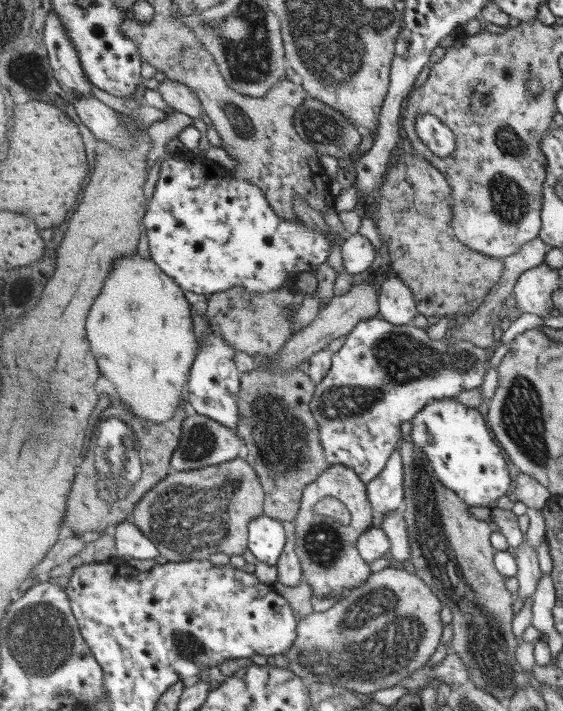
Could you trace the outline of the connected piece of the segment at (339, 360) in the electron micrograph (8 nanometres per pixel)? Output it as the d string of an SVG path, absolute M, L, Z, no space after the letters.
M377 317L359 321L345 339L344 345L334 354L328 375L316 386L311 407L314 419L320 425L320 441L329 464L354 468L365 484L384 471L400 446L401 424L413 420L432 400L451 399L461 392L481 388L491 357L491 350L475 346L473 342L432 340L423 328L413 324L397 326Z

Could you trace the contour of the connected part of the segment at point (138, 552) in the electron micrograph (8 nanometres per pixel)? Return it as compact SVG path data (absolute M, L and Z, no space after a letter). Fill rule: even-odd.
M119 520L113 534L118 544L118 554L129 560L147 560L159 554L156 544L135 524Z

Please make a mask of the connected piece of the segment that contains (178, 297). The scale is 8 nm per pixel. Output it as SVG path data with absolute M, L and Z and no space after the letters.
M141 254L127 255L121 257L109 271L108 278L105 279L103 292L95 299L93 306L90 308L87 320L88 339L92 345L93 352L97 356L97 362L101 367L102 376L107 376L111 382L115 382L115 388L119 392L119 400L127 403L130 409L134 410L136 415L142 419L159 424L168 422L176 412L179 411L180 404L185 403L187 398L187 382L192 366L196 362L196 356L199 352L200 342L197 340L194 320L192 319L192 305L187 302L185 292L182 286L171 278L153 259L145 258Z

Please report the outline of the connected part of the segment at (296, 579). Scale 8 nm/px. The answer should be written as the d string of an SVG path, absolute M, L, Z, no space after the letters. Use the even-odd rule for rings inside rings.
M284 521L284 527L288 532L288 543L281 555L280 562L276 564L278 570L278 581L285 586L299 585L304 576L303 565L296 551L297 525L295 521Z

